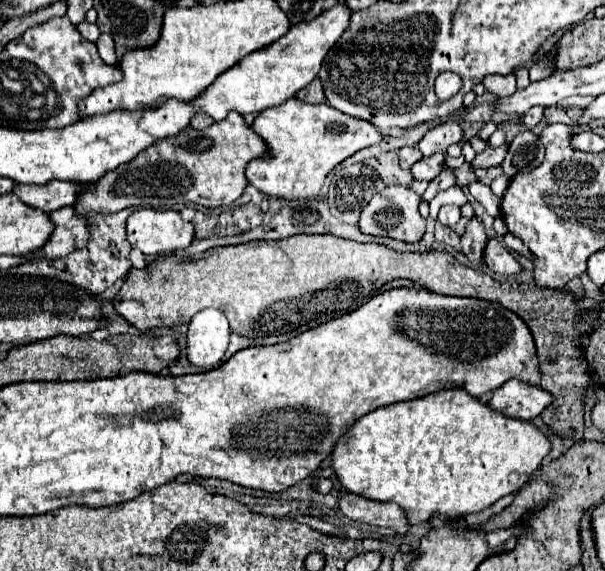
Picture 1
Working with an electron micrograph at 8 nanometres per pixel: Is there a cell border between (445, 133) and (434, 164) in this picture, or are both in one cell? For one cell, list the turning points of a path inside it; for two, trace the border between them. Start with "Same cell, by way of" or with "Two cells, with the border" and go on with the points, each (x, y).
Two cells, with the border (425, 157), (433, 156), (438, 152), (445, 153)

